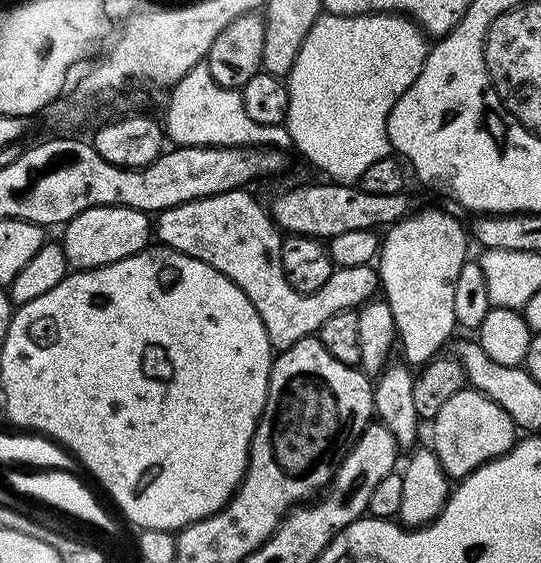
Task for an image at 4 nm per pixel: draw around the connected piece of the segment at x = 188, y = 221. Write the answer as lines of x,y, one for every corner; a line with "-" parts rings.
247,188
230,190
201,200
186,202
168,210
161,210
153,222
154,237
170,250
176,250
185,256
193,256
209,264
209,268
221,272
221,276
233,280
233,284
237,284
237,288
241,288
241,292
249,296
249,304
257,308
257,316
261,316
265,324
265,332
269,336
272,347
279,352
288,350
293,344
297,344
297,340
318,335
319,329
330,317
362,308
376,297
375,289
380,289
381,283
378,273
371,266
337,268
329,276
329,284
325,284
325,288
312,294
302,294
294,290
289,280
285,280
285,272
279,263
281,231
271,218
270,209
266,205
262,206
250,194
251,192

